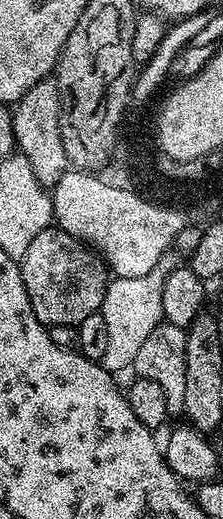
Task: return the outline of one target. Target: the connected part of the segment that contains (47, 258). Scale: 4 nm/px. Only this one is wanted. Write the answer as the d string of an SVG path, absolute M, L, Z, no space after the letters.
M51 226L36 234L35 240L28 245L28 250L20 261L24 290L28 290L28 302L32 302L32 310L41 324L47 326L76 326L88 318L88 314L99 311L104 302L108 269L101 256L91 250L82 241L77 240L64 229Z

